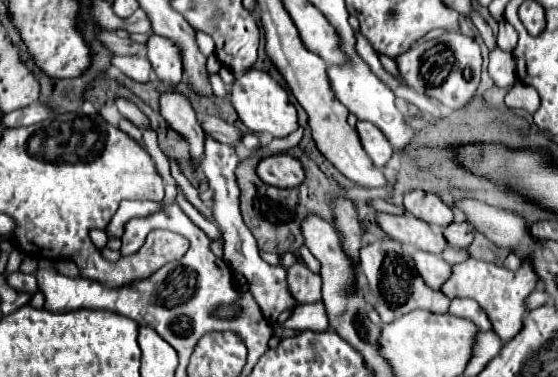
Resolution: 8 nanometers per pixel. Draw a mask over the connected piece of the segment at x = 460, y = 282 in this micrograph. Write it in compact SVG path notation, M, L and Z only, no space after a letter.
M468 258L462 264L454 264L452 278L446 280L446 284L442 286L442 292L448 298L472 298L472 300L476 300L486 310L492 324L492 330L500 336L503 343L506 343L522 330L524 316L528 312L526 298L536 288L536 282L538 282L538 274L534 272L534 268L530 268L530 264L526 264L526 260L522 260L522 266L516 272L512 272L512 270L506 270L506 268L496 266L492 262Z

